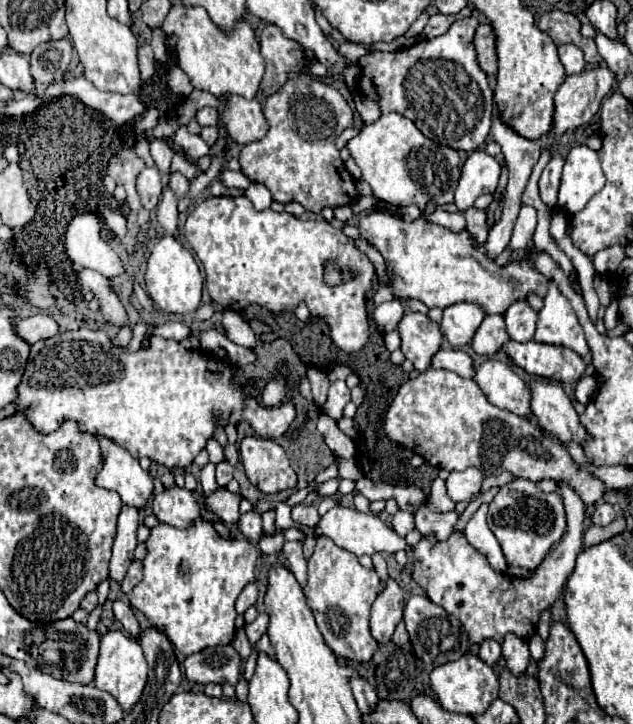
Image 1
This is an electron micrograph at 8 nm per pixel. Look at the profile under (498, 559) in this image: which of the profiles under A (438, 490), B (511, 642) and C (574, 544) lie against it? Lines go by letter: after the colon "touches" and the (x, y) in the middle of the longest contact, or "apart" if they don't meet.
A: apart
B: apart
C: touches (482, 553)

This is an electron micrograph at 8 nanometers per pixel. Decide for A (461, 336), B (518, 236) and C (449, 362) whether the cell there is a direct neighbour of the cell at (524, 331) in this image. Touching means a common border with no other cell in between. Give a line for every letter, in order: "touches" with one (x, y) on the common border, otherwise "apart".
A: apart
B: apart
C: apart

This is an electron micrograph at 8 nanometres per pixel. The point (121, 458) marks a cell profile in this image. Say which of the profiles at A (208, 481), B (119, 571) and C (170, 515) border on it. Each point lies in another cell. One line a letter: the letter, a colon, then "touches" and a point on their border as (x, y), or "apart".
A: apart
B: touches (132, 505)
C: touches (150, 498)

